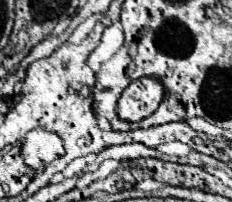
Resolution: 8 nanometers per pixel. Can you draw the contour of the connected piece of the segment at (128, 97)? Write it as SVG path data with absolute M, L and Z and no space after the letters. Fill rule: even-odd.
M157 77L131 81L117 103L117 115L125 121L141 121L161 105L161 97L165 97L165 87Z

